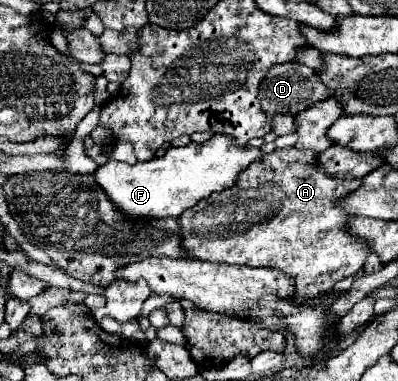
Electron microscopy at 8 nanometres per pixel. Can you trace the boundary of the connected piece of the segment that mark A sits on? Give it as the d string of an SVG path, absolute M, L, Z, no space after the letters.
M294 146L276 148L270 154L262 154L262 160L242 170L238 184L234 184L230 190L214 192L210 198L200 200L200 204L184 210L178 218L180 246L184 248L184 252L192 258L210 262L276 268L294 278L294 294L290 300L296 306L302 306L308 300L332 290L338 280L358 272L370 250L360 240L350 238L350 234L346 232L350 216L340 208L334 208L334 202L356 190L360 180L334 180L332 176L318 172L318 168L310 168L310 164L302 162L314 160L316 156L318 154L298 150Z

